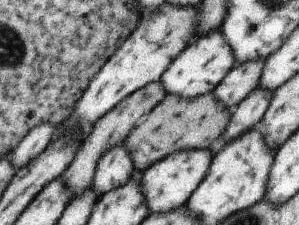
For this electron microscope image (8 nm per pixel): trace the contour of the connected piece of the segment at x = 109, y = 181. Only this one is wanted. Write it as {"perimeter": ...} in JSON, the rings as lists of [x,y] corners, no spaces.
{"perimeter":[[[123,144],[109,147],[109,151],[105,151],[97,161],[91,191],[97,197],[101,197],[103,193],[127,183],[127,179],[134,175],[134,171]]]}

